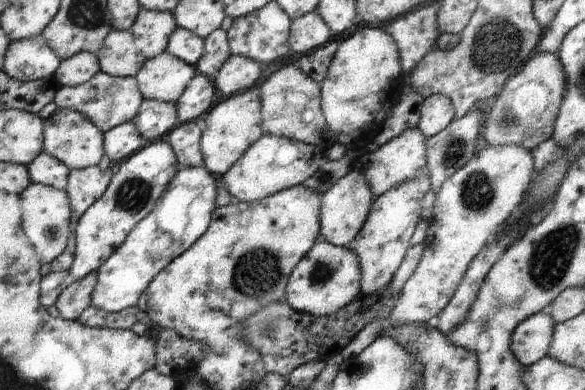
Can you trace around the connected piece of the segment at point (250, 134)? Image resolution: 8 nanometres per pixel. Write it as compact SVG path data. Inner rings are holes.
M246 89L234 93L224 102L215 104L206 111L206 128L201 131L201 153L205 167L219 179L241 158L243 152L265 133L261 125L261 104L257 90Z

